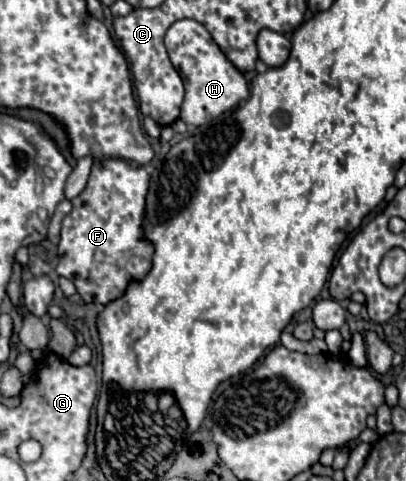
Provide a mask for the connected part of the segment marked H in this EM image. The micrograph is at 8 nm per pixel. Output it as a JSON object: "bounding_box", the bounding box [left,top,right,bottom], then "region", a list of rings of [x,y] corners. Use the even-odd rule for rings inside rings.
{"bounding_box":[165,20,249,126],"region":[[[177,20],[165,34],[165,46],[175,70],[183,76],[185,98],[181,104],[179,118],[187,124],[201,126],[211,118],[237,106],[241,100],[249,98],[249,84],[231,60],[221,52],[211,34],[197,20]]]}

